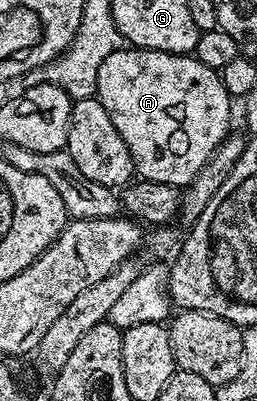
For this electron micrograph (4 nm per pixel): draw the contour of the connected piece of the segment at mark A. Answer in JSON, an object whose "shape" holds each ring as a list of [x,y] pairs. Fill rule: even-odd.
{"shape":[[[124,47],[113,51],[101,71],[97,71],[97,96],[109,111],[117,135],[125,139],[135,172],[142,180],[186,187],[198,175],[215,149],[229,136],[233,98],[225,91],[223,78],[216,70],[205,67],[194,55],[162,53],[152,49]]]}

